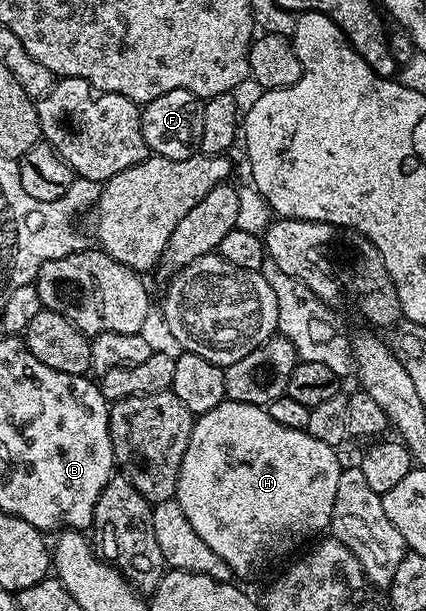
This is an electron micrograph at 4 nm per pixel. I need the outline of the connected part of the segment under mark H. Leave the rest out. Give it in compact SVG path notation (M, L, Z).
M225 399L215 408L201 413L195 419L192 426L192 438L188 438L188 450L184 450L184 458L180 462L176 499L180 510L184 510L184 518L188 518L188 522L192 522L192 530L196 530L196 534L200 534L200 538L204 538L204 543L207 546L212 546L212 550L216 550L216 554L220 554L220 558L224 558L224 562L228 562L235 577L254 576L257 572L264 571L273 560L288 555L297 544L304 543L309 536L315 535L314 537L317 537L329 529L332 506L336 502L336 486L340 482L342 470L342 463L338 460L337 451L333 447L325 445L324 442L320 442L319 439L310 436L307 431L292 430L288 426L280 426L280 422L274 421L267 414L265 407Z

